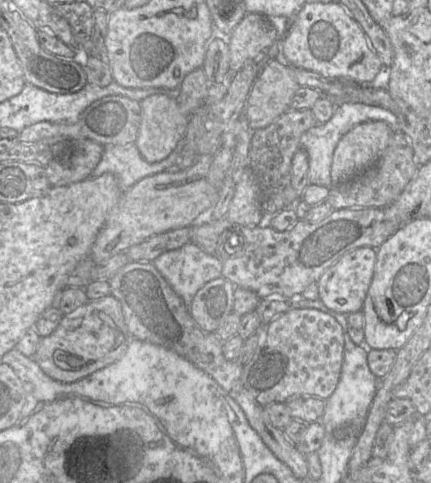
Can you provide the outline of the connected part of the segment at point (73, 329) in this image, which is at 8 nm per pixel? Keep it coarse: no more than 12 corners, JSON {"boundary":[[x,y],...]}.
{"boundary":[[109,295],[64,315],[32,359],[73,383],[115,363],[131,341]]}

